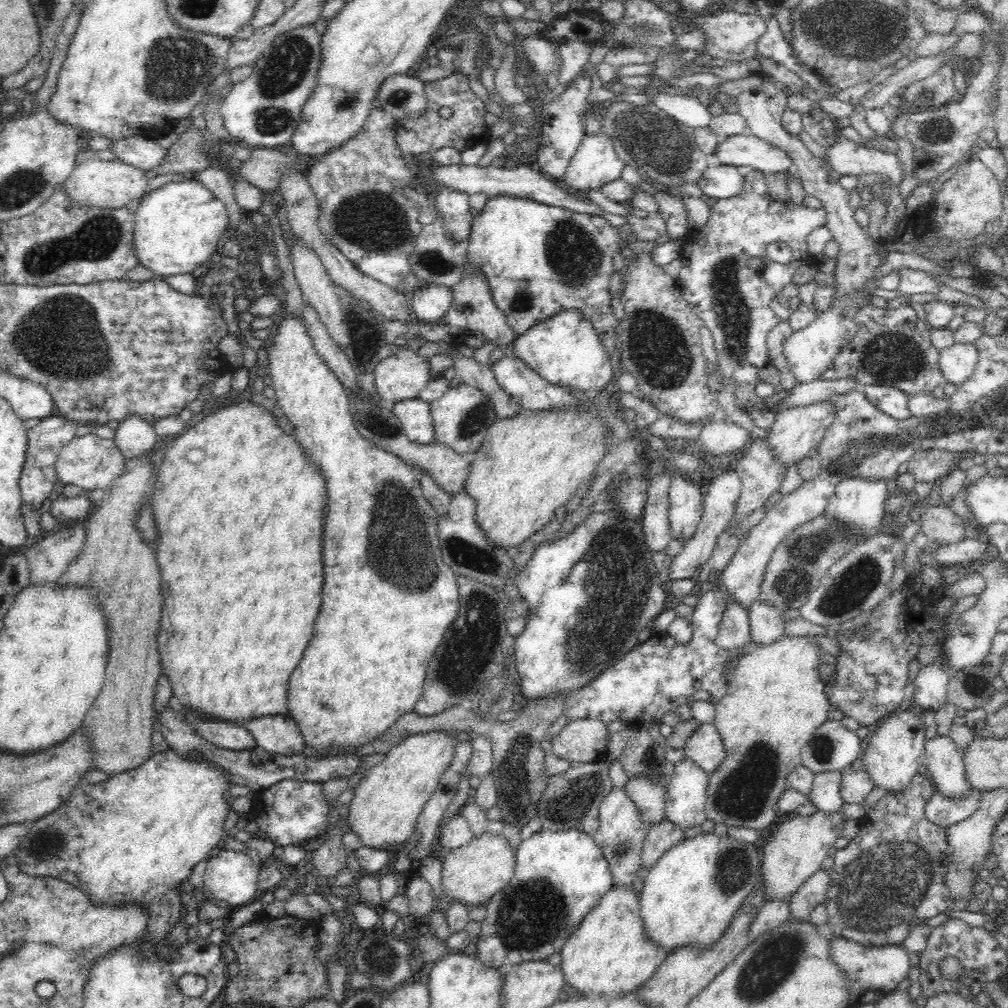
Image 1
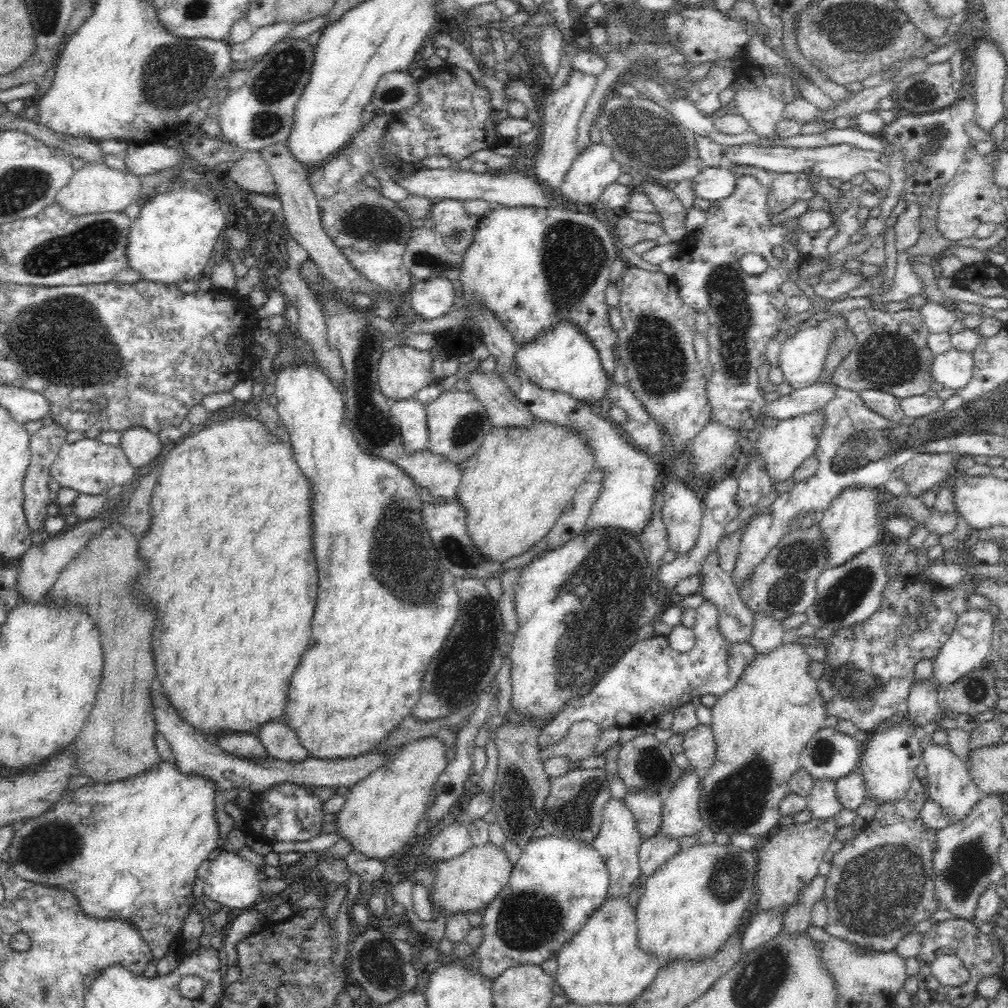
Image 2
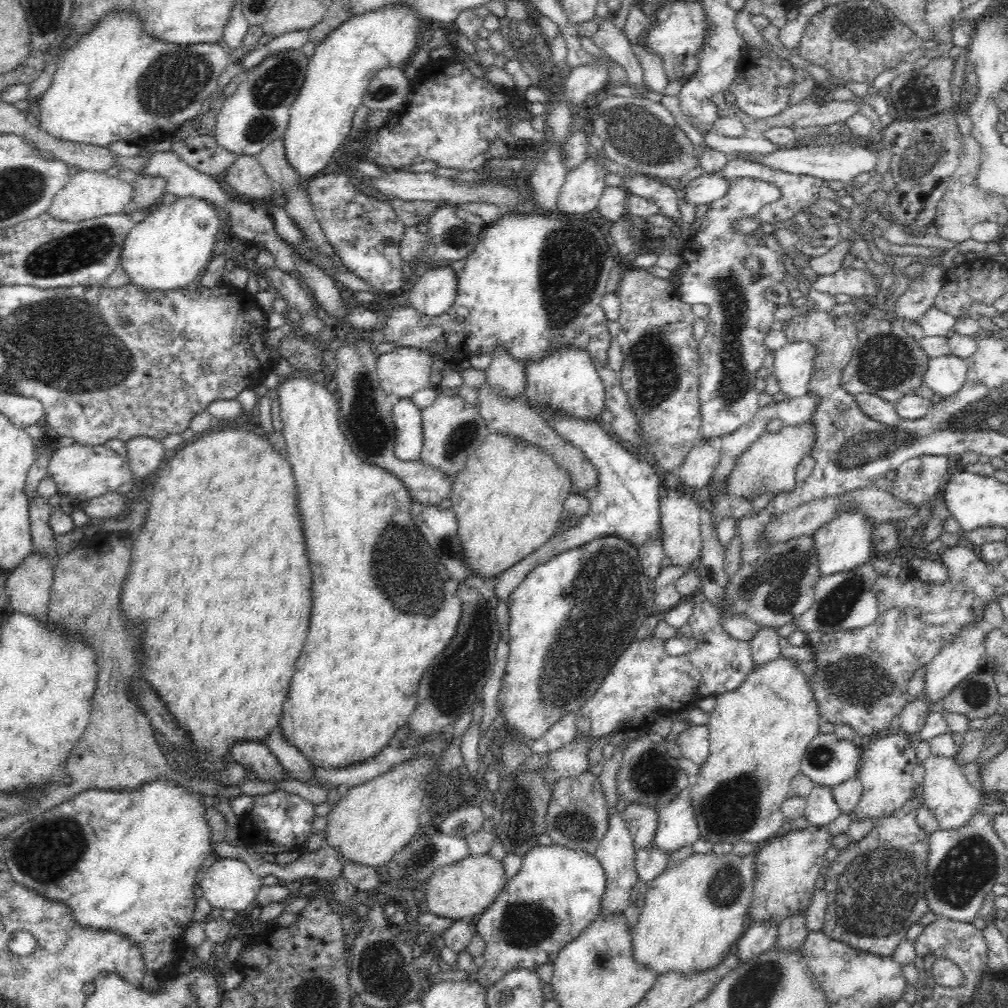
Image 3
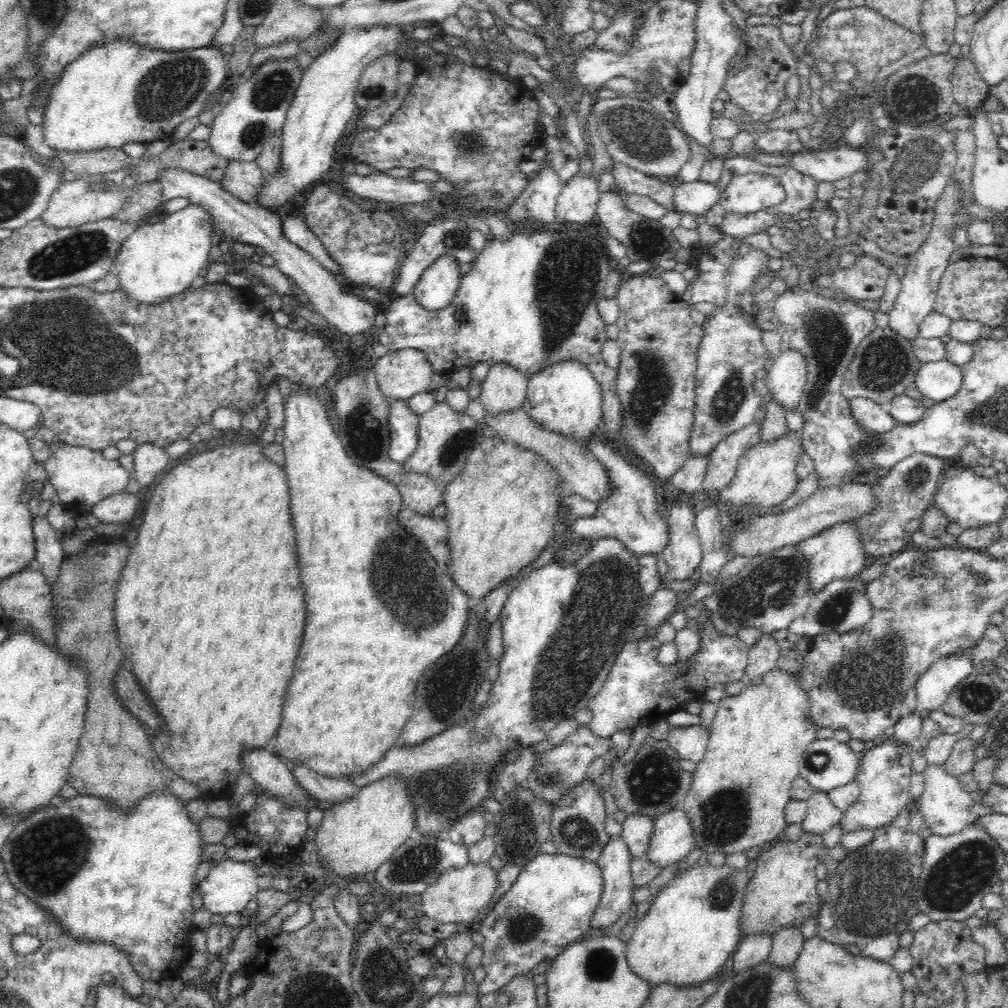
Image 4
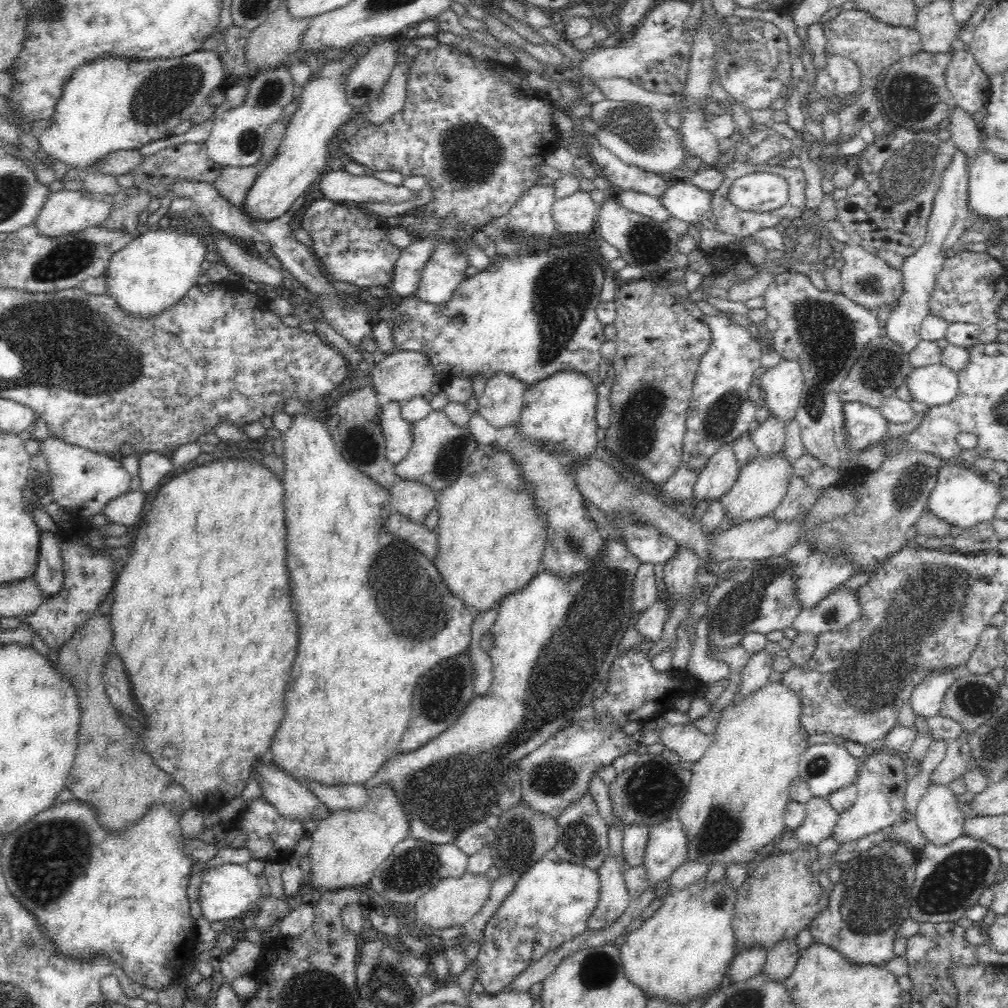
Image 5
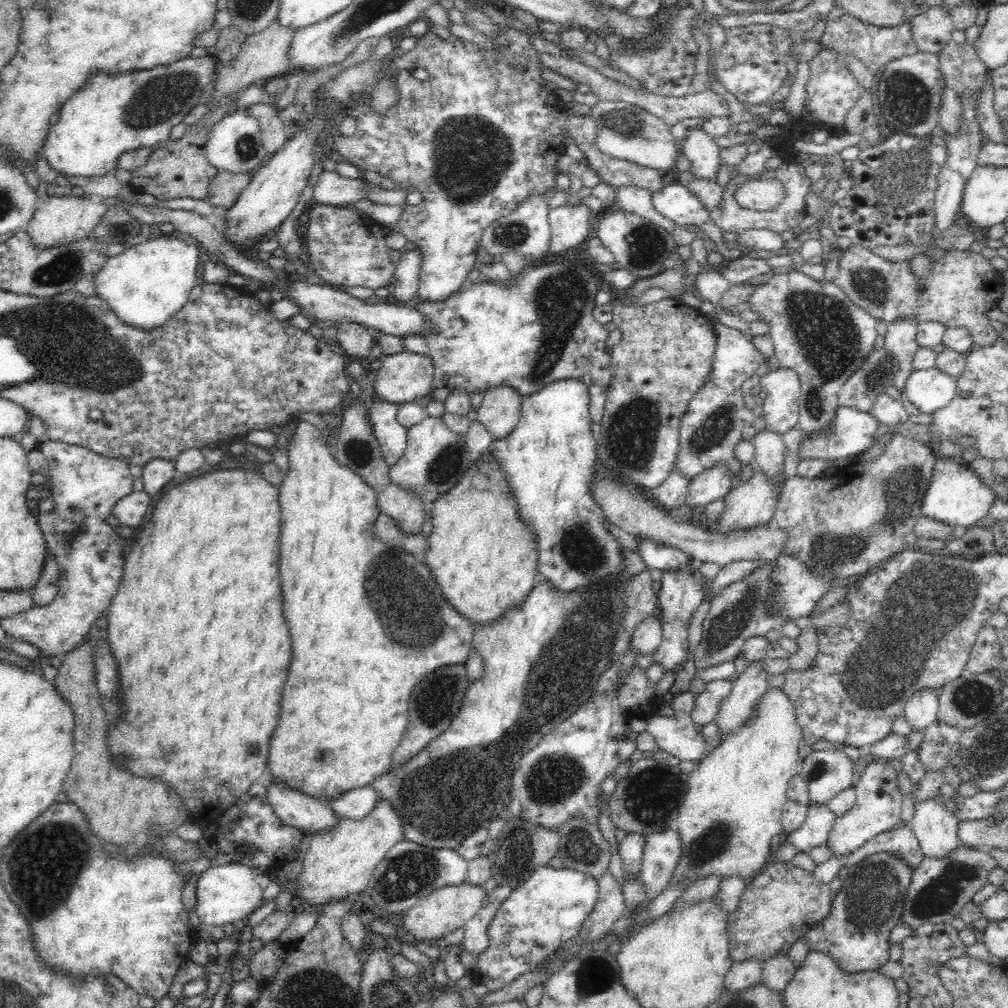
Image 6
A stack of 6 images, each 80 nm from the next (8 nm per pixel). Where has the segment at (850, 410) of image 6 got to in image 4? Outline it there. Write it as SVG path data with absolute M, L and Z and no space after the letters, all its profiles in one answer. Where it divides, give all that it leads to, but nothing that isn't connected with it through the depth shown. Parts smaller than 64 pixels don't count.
M865 397L850 399L850 409L859 424L873 434L891 431L897 425L896 420L888 411L884 411L880 404Z

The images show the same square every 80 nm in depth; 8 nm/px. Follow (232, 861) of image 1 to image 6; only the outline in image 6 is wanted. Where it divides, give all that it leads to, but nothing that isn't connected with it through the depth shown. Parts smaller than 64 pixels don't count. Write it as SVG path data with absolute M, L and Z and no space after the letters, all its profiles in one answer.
M239 862L207 868L195 878L197 901L195 910L199 920L208 928L227 922L236 922L249 915L263 903L262 888L256 881L251 867Z

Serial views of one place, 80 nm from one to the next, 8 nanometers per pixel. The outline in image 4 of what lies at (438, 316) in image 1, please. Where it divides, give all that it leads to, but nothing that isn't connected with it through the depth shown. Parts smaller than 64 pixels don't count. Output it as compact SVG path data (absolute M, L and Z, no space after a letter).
M440 257L422 274L413 296L420 307L431 313L448 308L460 285L459 263L454 257Z

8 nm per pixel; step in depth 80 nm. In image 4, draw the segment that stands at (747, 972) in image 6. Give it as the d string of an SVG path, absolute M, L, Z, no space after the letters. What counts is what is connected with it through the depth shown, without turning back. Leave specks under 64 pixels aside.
M752 932L743 936L732 954L732 972L742 972L744 968L752 968L754 964L767 960L772 943L773 935L769 932Z

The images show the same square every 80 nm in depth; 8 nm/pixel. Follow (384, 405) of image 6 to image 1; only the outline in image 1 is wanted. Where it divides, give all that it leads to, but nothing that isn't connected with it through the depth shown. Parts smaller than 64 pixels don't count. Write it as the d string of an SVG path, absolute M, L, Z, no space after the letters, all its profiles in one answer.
M417 397L391 404L391 409L400 419L405 433L412 442L417 444L435 442L430 403Z

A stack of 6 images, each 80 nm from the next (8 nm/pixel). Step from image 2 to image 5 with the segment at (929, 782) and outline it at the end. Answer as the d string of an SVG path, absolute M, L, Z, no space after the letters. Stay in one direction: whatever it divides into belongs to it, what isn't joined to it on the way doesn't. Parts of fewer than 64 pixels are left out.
M930 781L913 816L927 842L948 844L964 832L968 816L959 807L961 802L948 785Z

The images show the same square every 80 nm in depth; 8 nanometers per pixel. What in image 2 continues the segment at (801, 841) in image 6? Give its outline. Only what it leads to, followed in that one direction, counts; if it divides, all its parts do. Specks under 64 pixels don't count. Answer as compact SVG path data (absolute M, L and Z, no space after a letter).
M816 778L812 790L805 796L807 808L816 818L833 818L843 807L836 794L836 780Z

